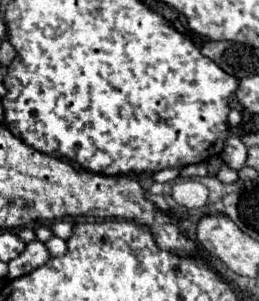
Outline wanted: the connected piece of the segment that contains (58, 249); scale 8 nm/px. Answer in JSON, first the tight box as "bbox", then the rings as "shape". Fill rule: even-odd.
{"bbox":[45,237,67,257],"shape":[[[51,237],[51,239],[45,243],[45,247],[47,247],[47,251],[49,251],[49,255],[51,255],[51,257],[65,255],[65,251],[67,251],[65,241],[63,241],[63,239],[59,239],[59,237]]]}

